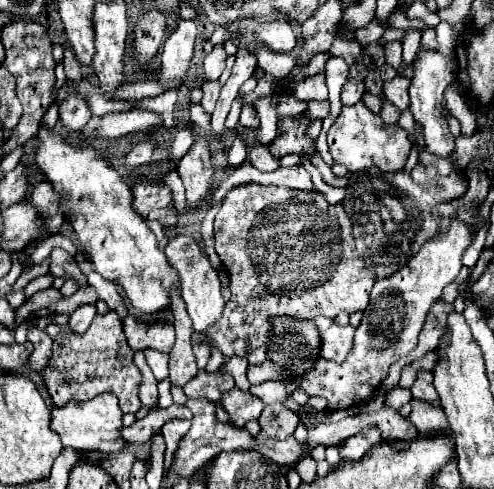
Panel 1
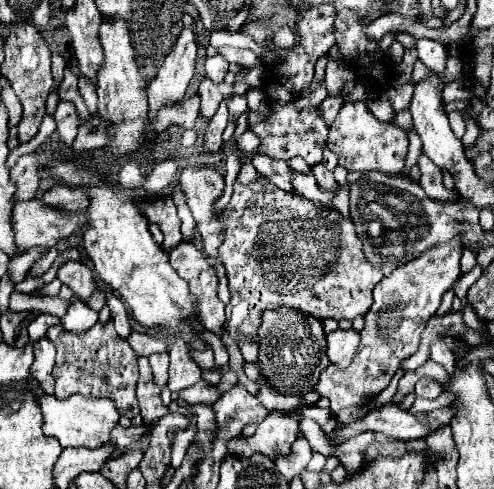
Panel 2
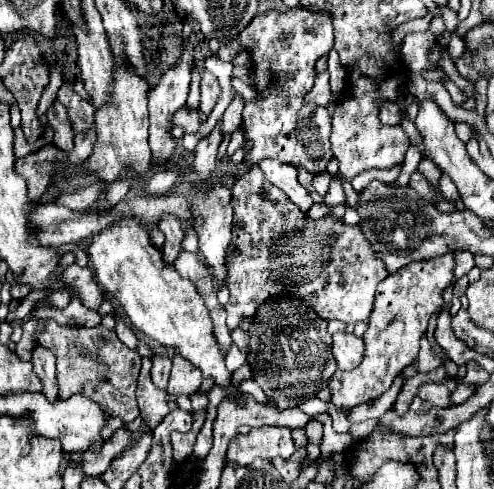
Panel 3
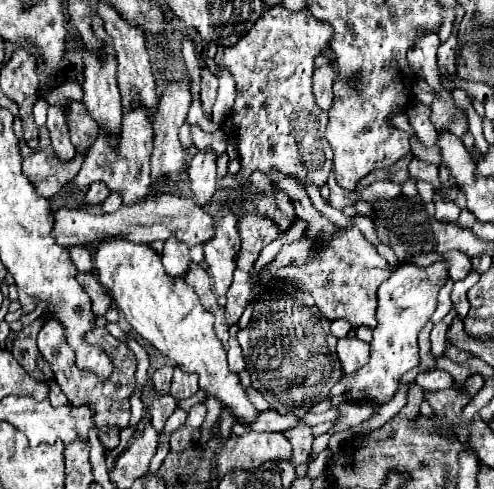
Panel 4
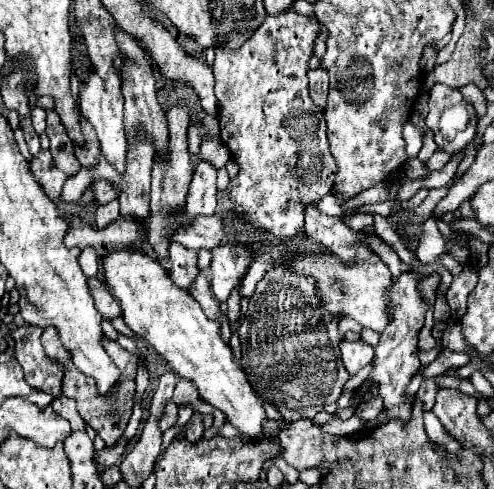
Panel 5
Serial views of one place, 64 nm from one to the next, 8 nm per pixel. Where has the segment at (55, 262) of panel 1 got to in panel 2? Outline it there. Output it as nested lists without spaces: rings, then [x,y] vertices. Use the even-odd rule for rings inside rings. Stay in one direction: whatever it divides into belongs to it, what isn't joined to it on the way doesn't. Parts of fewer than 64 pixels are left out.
[[[66,262],[58,270],[58,280],[72,288],[72,292],[86,302],[96,292],[96,280],[94,272],[84,262]]]

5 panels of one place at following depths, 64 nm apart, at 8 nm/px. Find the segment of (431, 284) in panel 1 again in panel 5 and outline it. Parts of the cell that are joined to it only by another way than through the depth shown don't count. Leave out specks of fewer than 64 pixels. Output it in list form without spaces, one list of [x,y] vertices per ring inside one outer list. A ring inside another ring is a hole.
[[[410,272],[410,274],[402,274],[400,280],[392,284],[392,288],[390,288],[390,300],[392,300],[390,312],[392,312],[394,320],[380,334],[380,344],[376,346],[374,370],[370,374],[370,378],[374,382],[378,382],[378,394],[384,400],[384,412],[386,412],[388,420],[408,422],[410,414],[412,414],[412,406],[414,406],[414,400],[406,398],[406,386],[410,384],[412,376],[420,368],[416,346],[418,346],[418,332],[424,326],[424,314],[428,310],[428,306],[424,304],[424,300],[416,292],[418,278],[420,276],[416,272]]]

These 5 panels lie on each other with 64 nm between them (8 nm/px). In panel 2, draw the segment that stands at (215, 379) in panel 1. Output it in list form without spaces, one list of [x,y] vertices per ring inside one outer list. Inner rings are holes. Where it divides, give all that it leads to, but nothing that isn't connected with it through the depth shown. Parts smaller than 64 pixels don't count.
[[[198,382],[196,386],[182,390],[180,396],[190,404],[214,404],[218,400],[218,390],[214,386],[206,386],[204,382]]]

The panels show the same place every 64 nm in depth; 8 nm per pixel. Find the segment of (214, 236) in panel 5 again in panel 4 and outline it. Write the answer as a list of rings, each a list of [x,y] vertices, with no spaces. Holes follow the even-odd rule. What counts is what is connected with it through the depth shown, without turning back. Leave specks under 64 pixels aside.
[[[150,194],[144,204],[134,204],[132,208],[120,206],[112,214],[94,216],[86,210],[56,210],[56,228],[52,230],[56,236],[56,242],[60,246],[86,246],[94,242],[102,242],[106,238],[128,238],[136,244],[150,244],[154,240],[168,240],[170,236],[176,236],[176,240],[184,242],[188,248],[206,244],[214,238],[214,220],[204,208],[192,208],[188,204],[186,196],[172,196],[172,194]]]

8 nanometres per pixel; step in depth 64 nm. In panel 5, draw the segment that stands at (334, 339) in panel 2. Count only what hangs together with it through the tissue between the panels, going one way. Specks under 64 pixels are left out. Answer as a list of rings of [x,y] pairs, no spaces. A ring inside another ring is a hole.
[[[344,340],[340,344],[340,352],[342,352],[342,360],[350,376],[354,376],[360,368],[364,368],[366,364],[374,360],[374,348],[368,346],[364,340],[354,340],[354,342]]]

